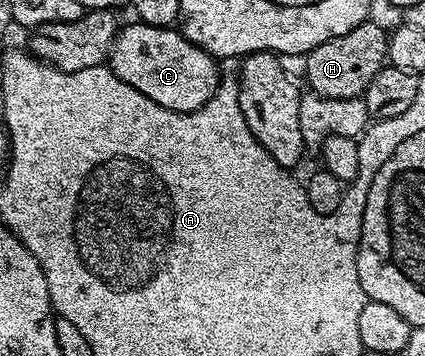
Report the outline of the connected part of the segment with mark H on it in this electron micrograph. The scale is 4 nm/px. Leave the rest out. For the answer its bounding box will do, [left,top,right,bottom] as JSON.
[306,19,388,99]

